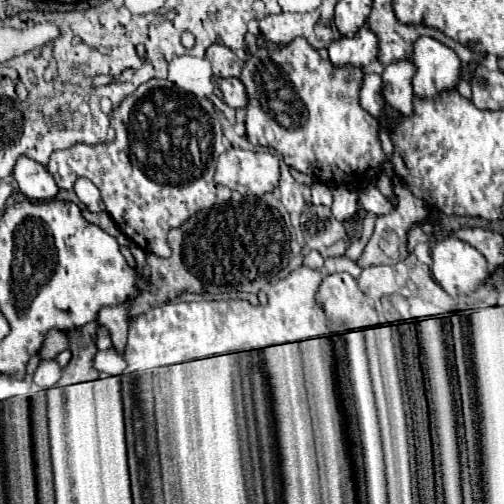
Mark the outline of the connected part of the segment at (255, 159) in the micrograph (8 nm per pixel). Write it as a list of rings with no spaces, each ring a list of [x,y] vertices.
[[[230,148],[218,158],[214,180],[218,184],[228,186],[230,190],[238,190],[240,194],[262,196],[264,192],[272,192],[278,186],[278,176],[280,176],[280,164],[272,152],[268,152],[268,150],[250,152],[250,150],[242,150],[242,148]]]

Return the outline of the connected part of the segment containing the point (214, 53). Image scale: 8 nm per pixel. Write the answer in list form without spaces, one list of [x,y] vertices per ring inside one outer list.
[[[210,46],[206,50],[206,58],[212,62],[212,72],[218,78],[230,78],[230,76],[240,76],[240,70],[244,62],[226,46]]]

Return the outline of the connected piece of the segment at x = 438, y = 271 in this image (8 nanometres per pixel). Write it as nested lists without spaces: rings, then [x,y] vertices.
[[[446,236],[432,246],[432,276],[452,296],[452,288],[460,294],[472,294],[488,276],[486,258],[468,242]]]

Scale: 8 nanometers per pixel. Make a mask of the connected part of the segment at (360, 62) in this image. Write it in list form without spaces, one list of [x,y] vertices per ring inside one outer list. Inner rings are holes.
[[[364,24],[362,28],[358,28],[358,32],[350,38],[340,38],[336,42],[332,42],[332,46],[328,48],[330,54],[330,62],[334,66],[344,66],[344,64],[352,64],[352,66],[368,66],[376,56],[378,56],[378,36]]]

